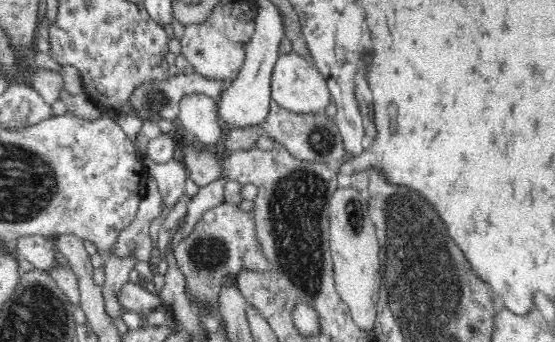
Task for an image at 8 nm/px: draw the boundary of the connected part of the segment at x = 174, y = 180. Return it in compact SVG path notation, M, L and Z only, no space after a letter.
M179 156L169 160L167 164L155 164L149 157L144 158L142 162L148 169L150 177L157 182L163 198L161 210L168 214L171 208L186 194L185 185L189 178L188 169L182 164Z

